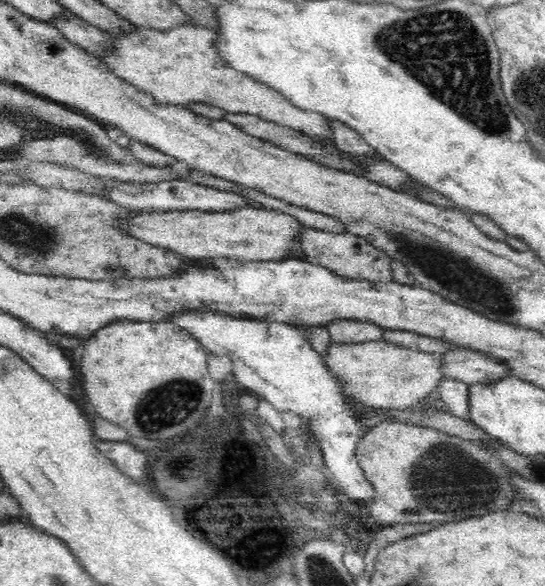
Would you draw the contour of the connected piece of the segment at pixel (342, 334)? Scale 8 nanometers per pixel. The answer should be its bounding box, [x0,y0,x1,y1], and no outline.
[326,319,383,344]

